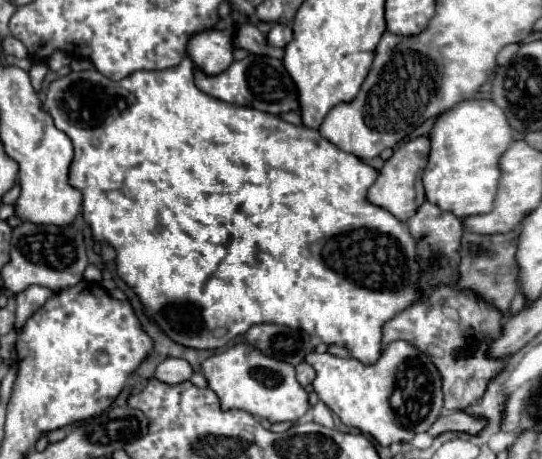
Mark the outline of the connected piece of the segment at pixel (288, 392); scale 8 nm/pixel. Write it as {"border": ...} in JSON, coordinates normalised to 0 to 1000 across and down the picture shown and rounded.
{"border":[[[439,745],[373,789],[373,815],[399,854],[410,893],[454,893],[498,919],[546,919],[568,893],[568,858],[546,832],[542,797],[483,771],[458,745]]]}

